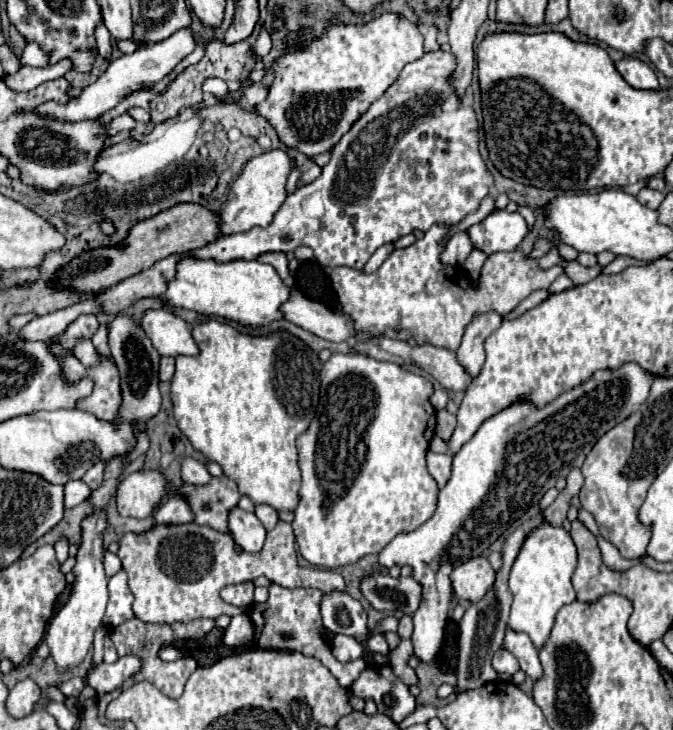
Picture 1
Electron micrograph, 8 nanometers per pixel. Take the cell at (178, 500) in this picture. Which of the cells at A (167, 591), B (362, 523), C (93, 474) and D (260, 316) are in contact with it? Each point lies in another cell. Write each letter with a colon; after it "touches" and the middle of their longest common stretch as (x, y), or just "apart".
A: touches (173, 523)
B: apart
C: apart
D: apart

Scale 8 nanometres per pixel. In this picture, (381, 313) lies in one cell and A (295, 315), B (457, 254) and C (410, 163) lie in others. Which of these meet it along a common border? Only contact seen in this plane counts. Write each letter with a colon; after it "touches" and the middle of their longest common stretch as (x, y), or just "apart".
A: touches (349, 319)
B: touches (443, 260)
C: touches (346, 265)

